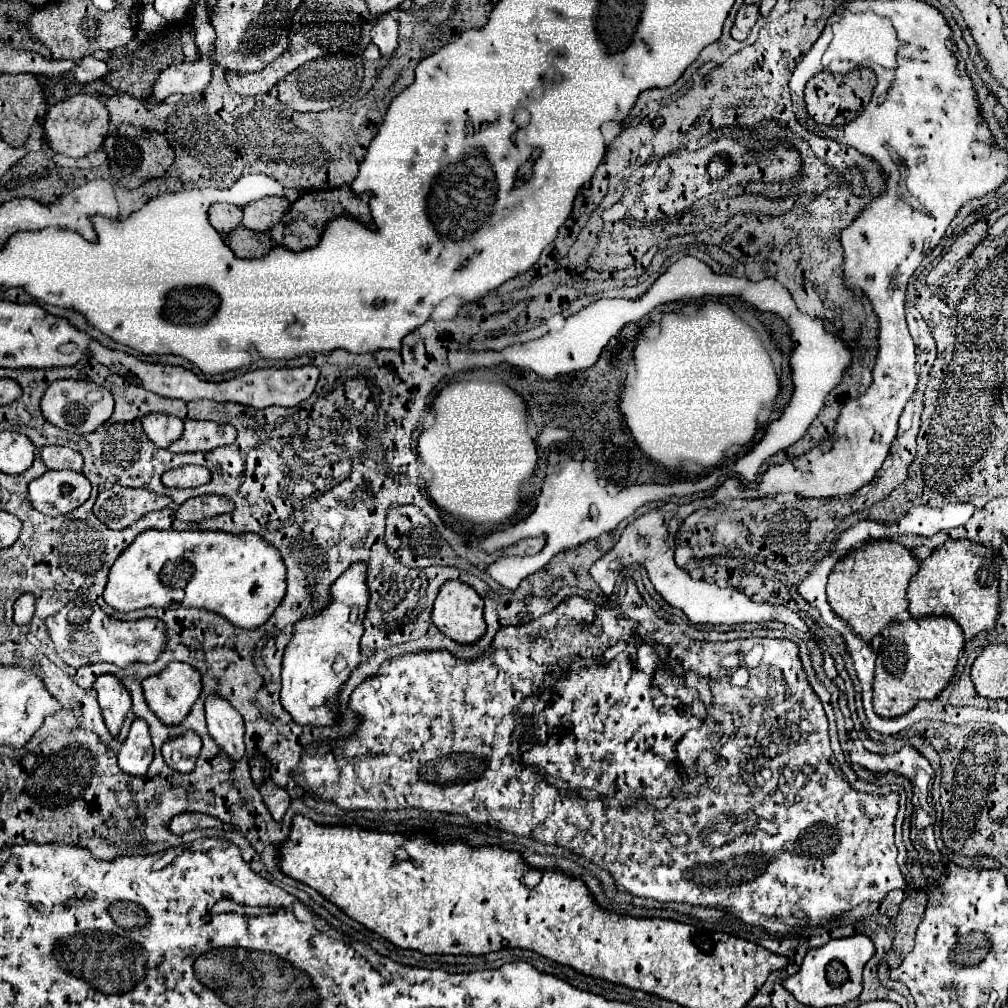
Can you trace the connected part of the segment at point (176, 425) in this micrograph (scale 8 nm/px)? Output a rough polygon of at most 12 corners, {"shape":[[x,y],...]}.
{"shape":[[167,414],[143,418],[155,446],[169,448],[183,434],[183,420]]}

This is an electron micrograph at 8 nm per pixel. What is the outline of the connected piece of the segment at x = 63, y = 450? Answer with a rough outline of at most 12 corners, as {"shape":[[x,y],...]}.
{"shape":[[45,446],[47,470],[83,468],[83,456],[67,446]]}

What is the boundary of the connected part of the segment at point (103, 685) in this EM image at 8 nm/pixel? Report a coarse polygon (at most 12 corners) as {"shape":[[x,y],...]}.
{"shape":[[113,674],[93,684],[105,724],[119,734],[131,696]]}

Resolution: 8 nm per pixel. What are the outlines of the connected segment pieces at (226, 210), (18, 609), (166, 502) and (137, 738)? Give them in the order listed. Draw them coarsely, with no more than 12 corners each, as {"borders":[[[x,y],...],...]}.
{"borders":[[[233,204],[211,206],[211,224],[227,234],[241,226],[243,210]],[[35,596],[15,602],[15,624],[27,626],[35,614]],[[113,486],[99,492],[93,514],[121,530],[171,498]],[[133,720],[117,758],[119,768],[143,776],[153,760],[145,720]]]}

